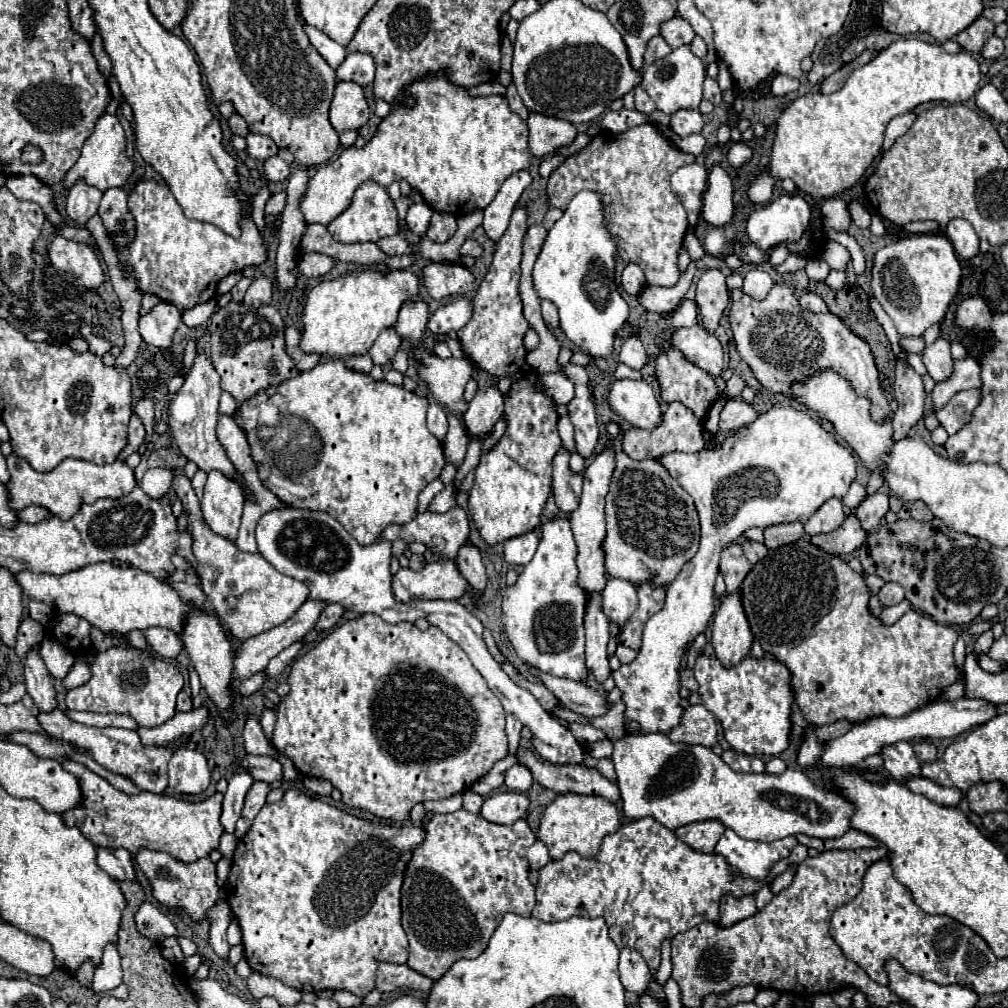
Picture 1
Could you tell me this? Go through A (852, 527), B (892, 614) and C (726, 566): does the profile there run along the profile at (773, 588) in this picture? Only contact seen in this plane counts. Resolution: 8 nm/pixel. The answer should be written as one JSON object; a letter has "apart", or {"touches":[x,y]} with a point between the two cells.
{"A":{"touches":[822,549]},"B":{"touches":[895,621]},"C":{"touches":[744,578]}}

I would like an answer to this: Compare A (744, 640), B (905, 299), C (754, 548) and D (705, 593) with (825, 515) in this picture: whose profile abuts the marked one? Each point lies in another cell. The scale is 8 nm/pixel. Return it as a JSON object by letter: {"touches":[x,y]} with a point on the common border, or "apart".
{"A":"apart","B":"apart","C":"apart","D":{"touches":[822,504]}}

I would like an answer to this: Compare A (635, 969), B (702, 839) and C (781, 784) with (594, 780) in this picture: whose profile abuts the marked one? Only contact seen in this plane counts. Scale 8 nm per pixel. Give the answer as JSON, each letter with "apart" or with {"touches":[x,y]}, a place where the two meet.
{"A":"apart","B":"apart","C":{"touches":[618,791]}}

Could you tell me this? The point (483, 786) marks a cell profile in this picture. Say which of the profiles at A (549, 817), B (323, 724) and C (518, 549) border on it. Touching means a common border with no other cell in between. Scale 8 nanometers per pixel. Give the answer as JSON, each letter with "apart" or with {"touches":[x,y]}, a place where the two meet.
{"A":"apart","B":{"touches":[488,770]},"C":"apart"}

